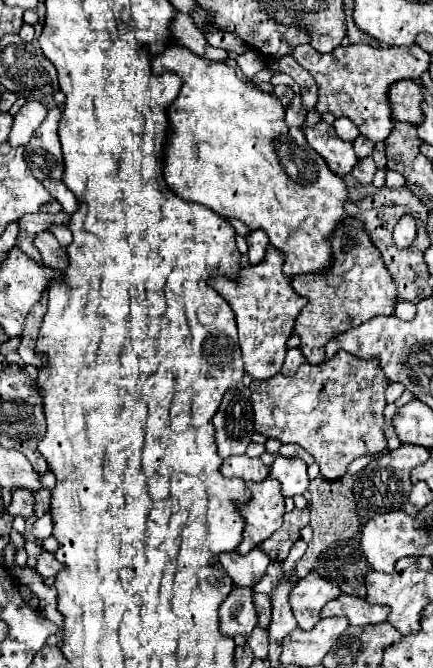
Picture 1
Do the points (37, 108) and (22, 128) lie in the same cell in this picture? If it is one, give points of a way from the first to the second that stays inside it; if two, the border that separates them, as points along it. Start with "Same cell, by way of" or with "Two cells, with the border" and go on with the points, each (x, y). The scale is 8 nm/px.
Same cell, by way of (31, 118)

